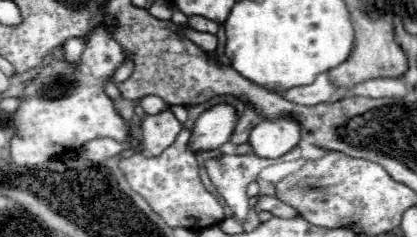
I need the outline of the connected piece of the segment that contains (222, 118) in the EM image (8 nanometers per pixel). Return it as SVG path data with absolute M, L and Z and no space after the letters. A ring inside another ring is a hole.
M218 103L204 111L194 129L192 129L192 139L190 145L194 151L216 151L220 149L226 141L230 141L232 131L236 127L238 113L230 103Z

